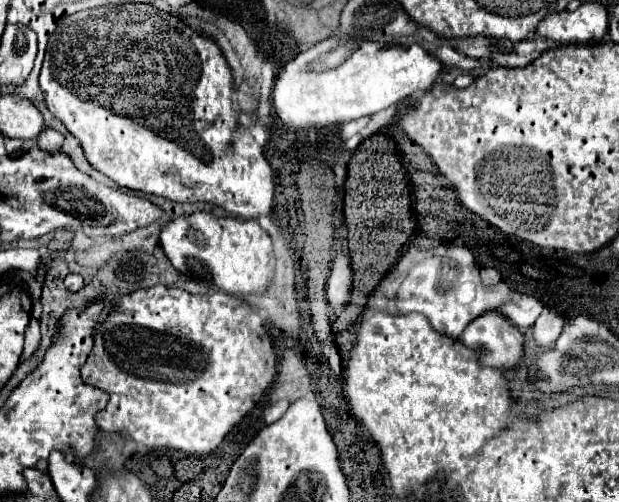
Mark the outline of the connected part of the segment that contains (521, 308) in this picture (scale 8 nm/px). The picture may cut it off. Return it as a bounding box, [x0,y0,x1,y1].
[497,295,543,329]

